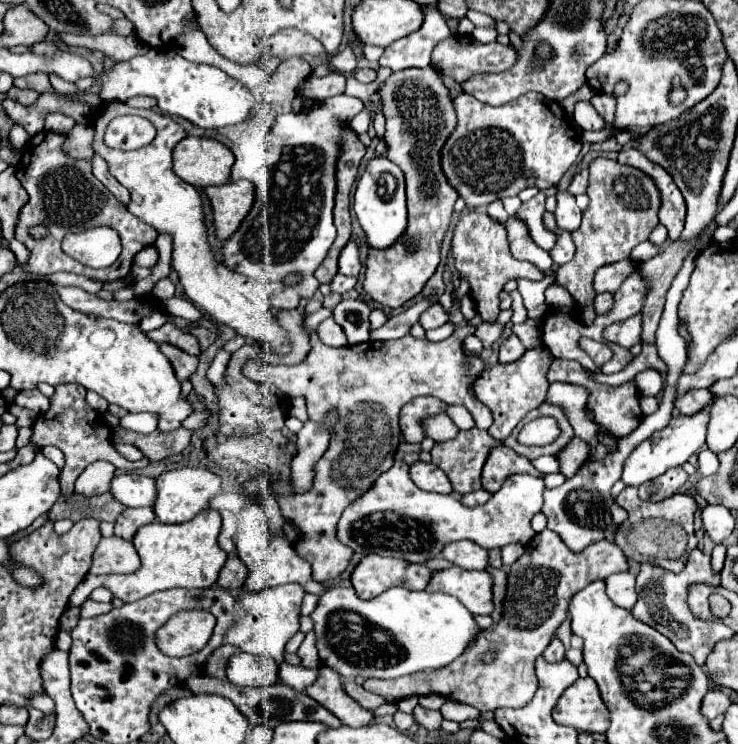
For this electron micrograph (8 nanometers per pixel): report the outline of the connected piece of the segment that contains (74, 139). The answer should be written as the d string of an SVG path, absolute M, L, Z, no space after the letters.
M75 125L67 133L67 141L63 147L71 157L93 157L93 127Z

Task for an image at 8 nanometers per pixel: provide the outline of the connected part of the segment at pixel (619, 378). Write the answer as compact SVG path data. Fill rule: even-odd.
M643 345L641 353L639 353L623 371L611 375L611 379L609 379L609 375L603 375L603 373L599 373L599 371L597 371L597 373L587 371L587 373L591 373L591 377L593 377L597 383L621 385L621 383L631 381L631 377L635 377L637 373L641 373L641 371L645 371L645 369L655 369L655 371L659 371L661 375L667 373L667 365L665 365L665 363L661 361L661 357L657 355L657 347L655 347L655 345Z

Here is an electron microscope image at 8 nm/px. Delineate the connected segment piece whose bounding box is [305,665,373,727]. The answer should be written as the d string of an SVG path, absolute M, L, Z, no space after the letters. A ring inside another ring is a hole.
M321 665L315 683L309 685L305 689L305 693L311 699L319 701L325 709L329 709L333 715L337 715L349 727L369 725L369 721L373 719L371 711L363 709L357 701L353 701L345 693L341 675L337 671L333 671L333 669L327 669L325 665Z

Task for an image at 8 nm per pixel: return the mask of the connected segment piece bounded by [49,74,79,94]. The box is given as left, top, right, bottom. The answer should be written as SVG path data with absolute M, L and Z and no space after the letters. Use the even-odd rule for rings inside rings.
M54 74L49 75L49 80L53 86L53 88L61 94L74 94L79 92L79 89L76 85L66 82L60 77L57 77Z

